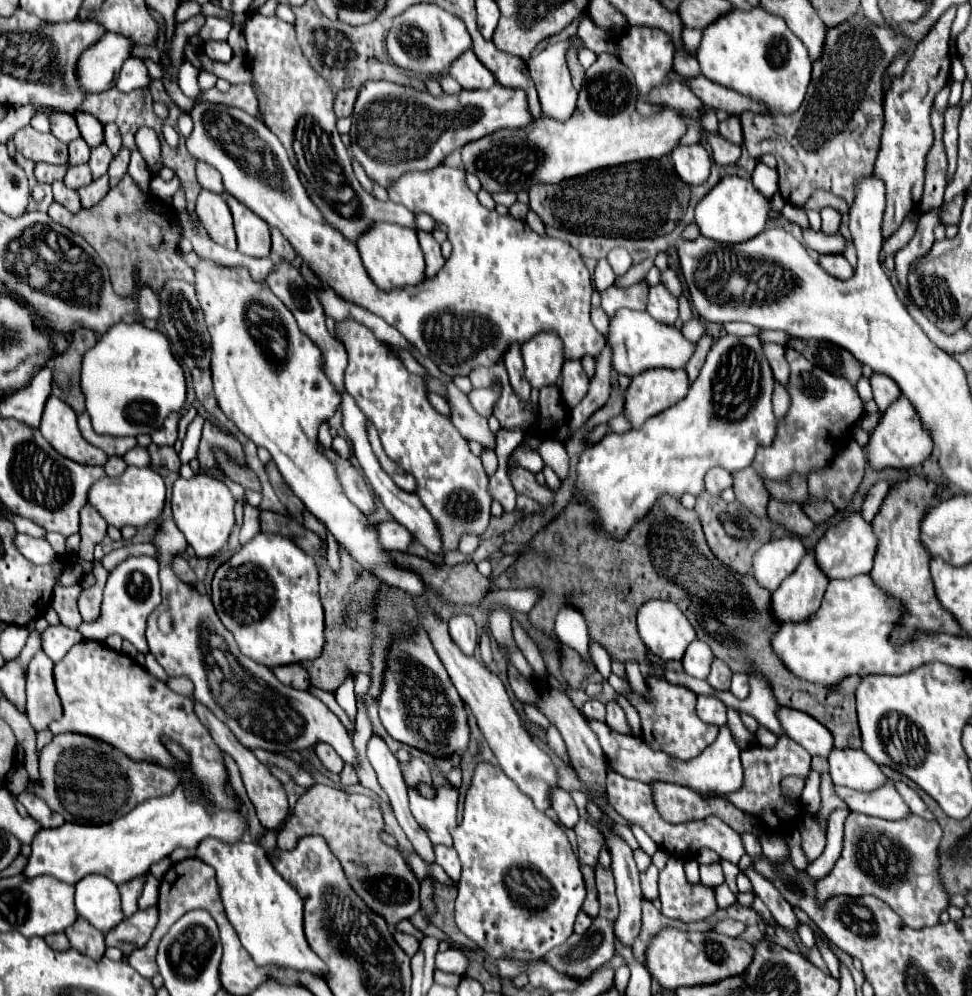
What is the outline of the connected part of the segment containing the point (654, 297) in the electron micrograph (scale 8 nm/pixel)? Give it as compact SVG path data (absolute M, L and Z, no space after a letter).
M654 285L654 287L650 287L646 311L656 321L674 325L674 321L678 319L678 299L664 285Z

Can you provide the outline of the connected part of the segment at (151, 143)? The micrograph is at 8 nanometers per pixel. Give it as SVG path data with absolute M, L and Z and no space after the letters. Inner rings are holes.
M140 127L136 131L134 139L136 139L136 147L138 147L140 155L146 161L148 171L156 177L160 173L160 169L162 169L162 161L160 161L162 159L162 149L160 149L158 133L154 129L150 129L150 127Z

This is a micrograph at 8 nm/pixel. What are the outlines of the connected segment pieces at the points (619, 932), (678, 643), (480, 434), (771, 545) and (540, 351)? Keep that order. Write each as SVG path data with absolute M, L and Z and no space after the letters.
M604 831L604 839L608 841L612 853L612 869L616 879L616 895L620 903L620 915L616 919L616 937L622 945L632 947L634 939L640 933L640 903L642 903L642 889L638 879L638 869L632 859L632 849L620 835Z
M648 601L638 611L638 633L660 659L682 659L696 633L686 615L670 601Z
M448 381L444 387L446 387L446 403L450 405L450 411L452 411L452 423L462 433L462 437L474 439L482 447L494 447L496 441L488 429L488 421L486 417L474 411L468 395L462 393L454 385L454 381Z
M786 535L780 539L770 539L754 553L754 579L766 591L778 589L778 585L796 571L806 547L798 537Z
M540 331L522 343L526 377L534 389L556 383L564 365L564 345L554 331Z

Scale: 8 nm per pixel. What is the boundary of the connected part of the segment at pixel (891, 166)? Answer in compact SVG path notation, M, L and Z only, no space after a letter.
M950 7L934 23L930 33L916 47L914 57L908 61L904 73L896 77L884 97L884 133L874 165L874 177L884 181L886 187L886 209L882 219L882 237L888 239L904 221L904 217L916 207L922 197L924 185L924 157L934 143L934 131L930 125L930 111L936 93L950 79L950 25L954 21L956 9Z

